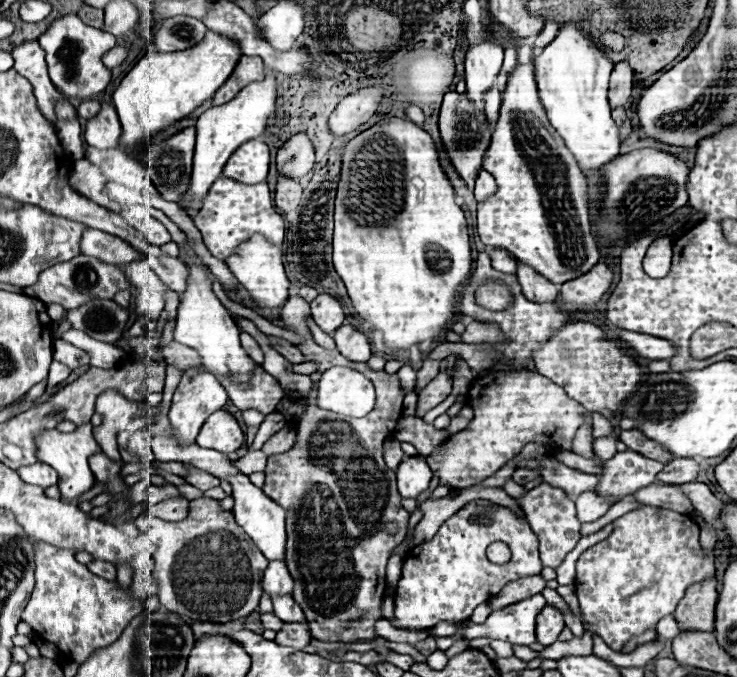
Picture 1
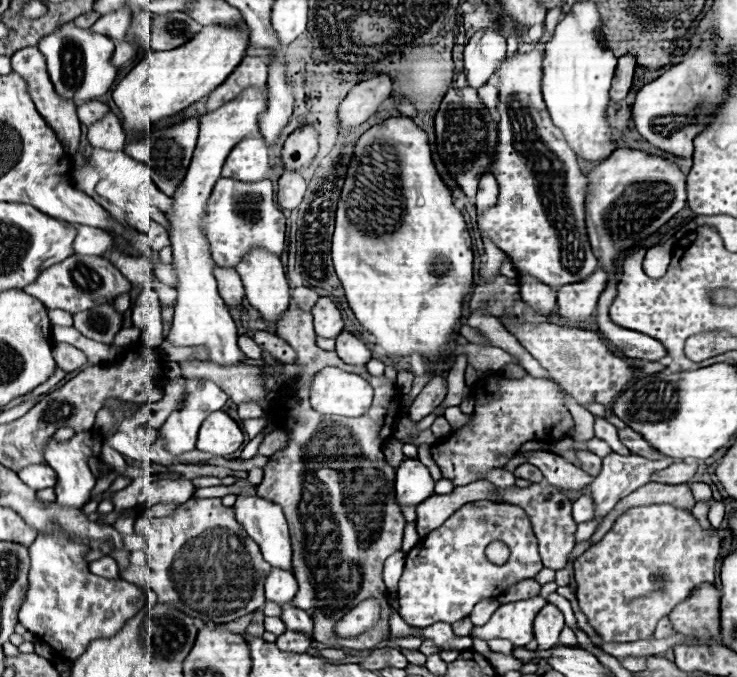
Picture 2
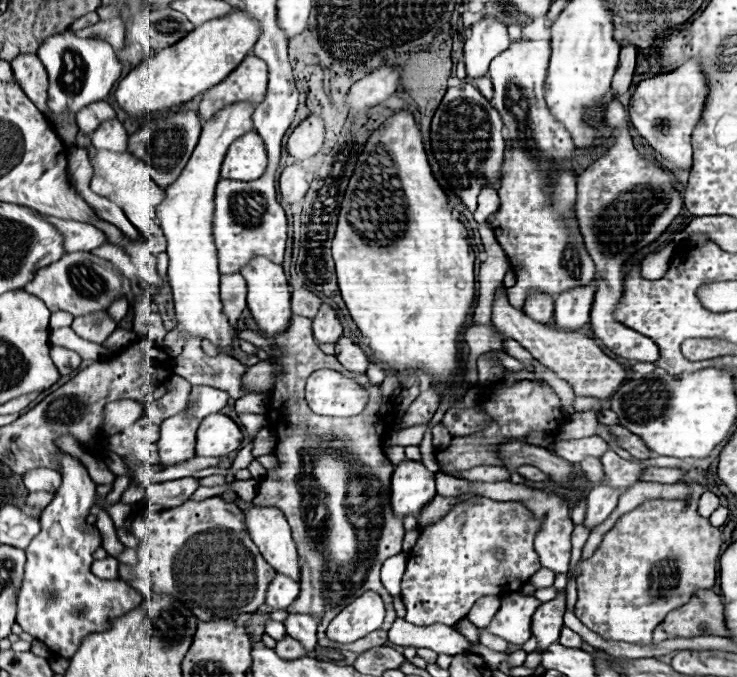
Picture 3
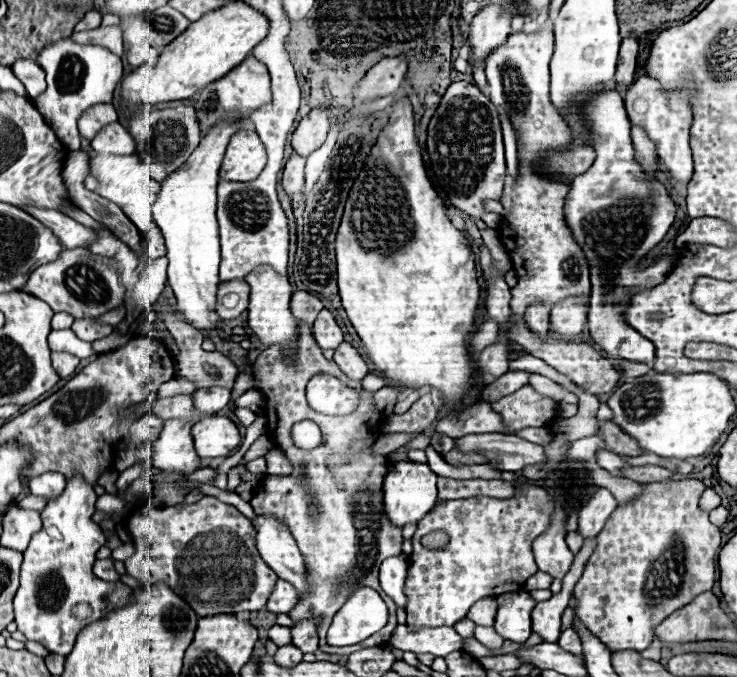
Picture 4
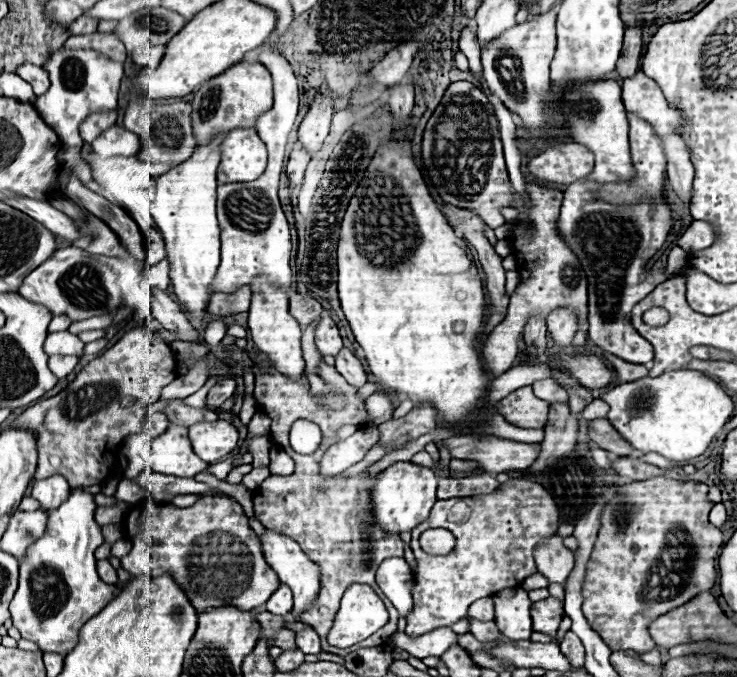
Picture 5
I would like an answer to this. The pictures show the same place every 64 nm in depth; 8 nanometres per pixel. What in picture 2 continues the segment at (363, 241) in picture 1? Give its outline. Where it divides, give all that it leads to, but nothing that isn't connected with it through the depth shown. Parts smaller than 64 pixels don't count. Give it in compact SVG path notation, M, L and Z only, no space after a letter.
M398 116L398 118L388 118L378 126L372 126L370 130L366 130L360 140L354 146L348 170L346 170L346 178L344 178L344 186L338 198L338 208L336 208L336 230L334 230L334 238L332 238L332 262L336 268L336 274L344 286L346 292L346 300L350 304L350 308L354 310L356 318L360 320L360 324L372 334L376 336L376 344L382 346L386 350L388 356L410 356L414 352L422 354L426 358L426 362L442 362L446 360L448 352L448 342L452 340L452 334L456 332L454 328L462 322L460 318L464 316L464 300L470 294L468 288L472 288L472 242L468 240L468 228L464 222L462 212L452 204L452 194L450 188L442 182L440 174L436 172L436 166L432 162L432 150L430 150L430 140L428 134L424 130L420 130L410 118L406 116Z

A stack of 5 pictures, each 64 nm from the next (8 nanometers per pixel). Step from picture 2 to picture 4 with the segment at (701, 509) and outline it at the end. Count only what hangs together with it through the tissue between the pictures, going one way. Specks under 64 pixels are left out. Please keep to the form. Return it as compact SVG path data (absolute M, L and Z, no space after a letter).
M710 487L707 488L700 499L700 506L702 510L710 512L714 508L721 505L721 497Z

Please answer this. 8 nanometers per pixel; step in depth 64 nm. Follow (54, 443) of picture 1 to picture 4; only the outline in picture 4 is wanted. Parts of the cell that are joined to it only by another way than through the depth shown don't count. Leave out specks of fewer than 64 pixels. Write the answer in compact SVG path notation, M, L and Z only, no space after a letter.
M80 476L66 480L64 492L56 496L56 500L50 500L42 510L42 530L62 538L44 538L42 532L36 532L24 550L20 588L14 598L14 622L28 640L40 642L44 648L48 648L48 652L60 656L68 656L72 652L78 632L108 612L128 606L132 598L132 588L120 580L106 582L96 578L92 572L96 562L94 554L106 542L100 526L92 522L96 498L94 486L84 484Z

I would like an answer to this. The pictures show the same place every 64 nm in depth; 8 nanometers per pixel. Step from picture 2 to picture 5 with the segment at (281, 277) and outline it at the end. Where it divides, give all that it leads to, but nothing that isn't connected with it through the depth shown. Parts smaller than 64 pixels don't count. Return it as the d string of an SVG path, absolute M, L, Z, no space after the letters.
M256 276L256 280L252 280L252 304L250 304L248 328L252 332L254 344L260 348L260 352L266 352L272 358L272 362L282 374L290 378L298 378L304 372L304 358L302 358L302 348L300 348L302 326L288 312L286 288L276 288L268 284L264 276Z

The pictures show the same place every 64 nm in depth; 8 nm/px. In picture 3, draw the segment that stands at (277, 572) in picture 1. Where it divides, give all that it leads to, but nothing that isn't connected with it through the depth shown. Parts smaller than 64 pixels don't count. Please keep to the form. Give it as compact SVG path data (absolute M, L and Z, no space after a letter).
M276 576L272 578L268 592L266 592L266 604L270 608L282 608L286 610L298 596L298 584L294 580L288 580L288 576Z

